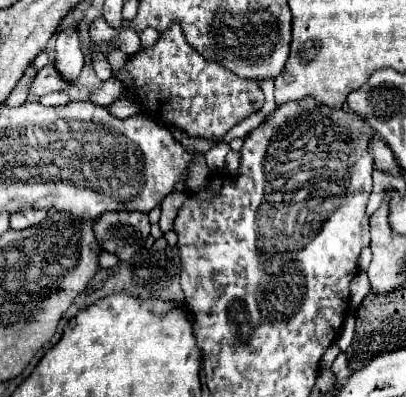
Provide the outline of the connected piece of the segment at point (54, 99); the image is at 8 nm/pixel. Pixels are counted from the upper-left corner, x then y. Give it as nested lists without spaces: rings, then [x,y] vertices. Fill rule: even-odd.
[[[48,93],[48,95],[44,95],[42,99],[40,99],[40,103],[42,105],[66,105],[66,103],[70,103],[72,99],[66,95],[66,93]]]

